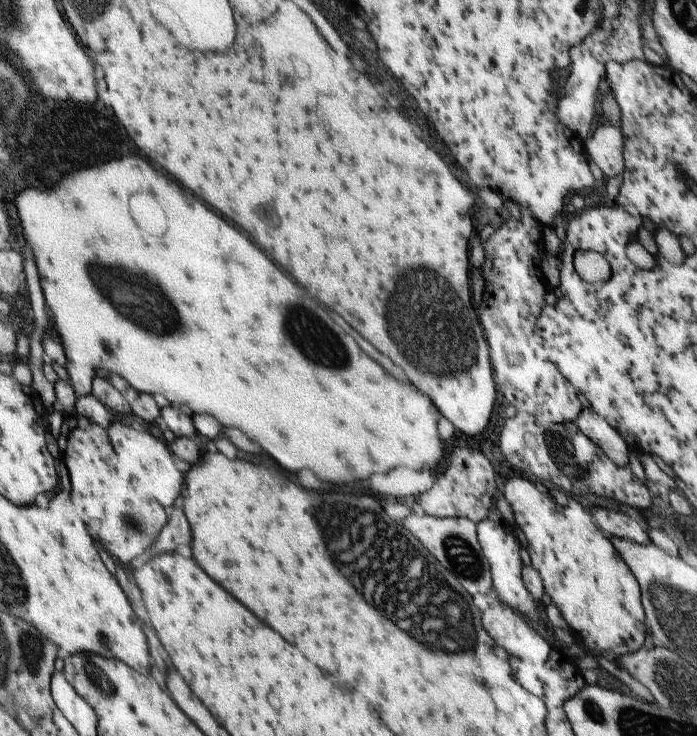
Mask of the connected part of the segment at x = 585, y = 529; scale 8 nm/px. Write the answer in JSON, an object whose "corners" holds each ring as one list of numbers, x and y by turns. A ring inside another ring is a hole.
{"corners":[[525,477,508,480,504,496,512,507,515,525,522,530,528,540,527,552,532,566,538,570,542,578,544,593,550,596,551,604,560,611,576,639,584,643,584,649,607,658,624,656,626,652,634,653,634,650,638,650,642,646,648,628,646,628,647,622,644,622,644,608,640,604,637,579,612,545,611,539,596,527,591,512,583,508,573,496,569,496,567,506,560,506,548,493,542,494,533,480],[618,606,622,606,622,614,624,614,620,632,622,638,626,640,622,642,618,642,620,636,616,636]]}

